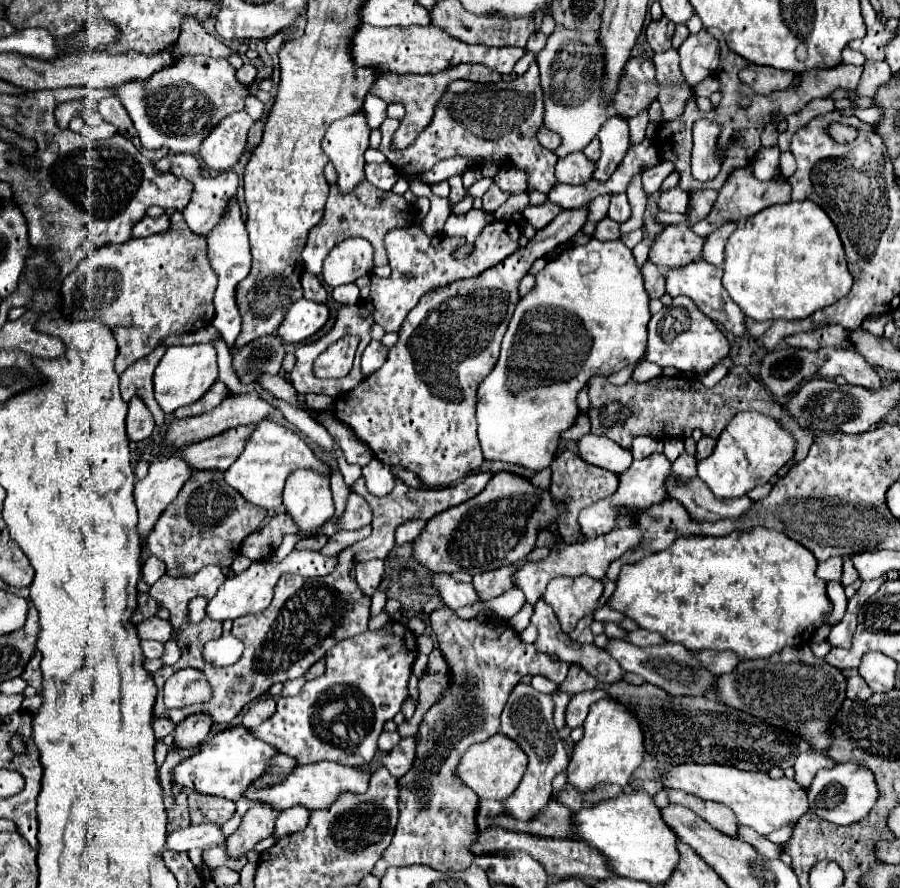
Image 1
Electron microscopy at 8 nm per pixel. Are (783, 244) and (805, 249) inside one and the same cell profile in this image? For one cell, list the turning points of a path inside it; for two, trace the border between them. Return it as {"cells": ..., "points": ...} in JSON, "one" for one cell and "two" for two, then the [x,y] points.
{"cells":"one","points":[[794,246]]}

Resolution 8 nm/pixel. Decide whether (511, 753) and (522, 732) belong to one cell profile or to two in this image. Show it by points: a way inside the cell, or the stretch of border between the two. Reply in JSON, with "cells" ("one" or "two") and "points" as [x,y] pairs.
{"cells":"two","points":[[500,731],[505,736],[516,740],[517,744],[521,746],[528,756],[527,771],[519,787],[507,799],[500,801]]}

